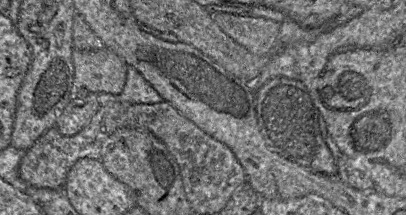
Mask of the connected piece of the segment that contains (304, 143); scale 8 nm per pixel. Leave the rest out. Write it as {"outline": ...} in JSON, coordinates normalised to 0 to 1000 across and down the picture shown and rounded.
{"outline":[[[677,358],[655,381],[631,428],[631,530],[640,614],[672,707],[771,800],[830,814],[825,735],[791,628],[786,521],[736,367]]]}

